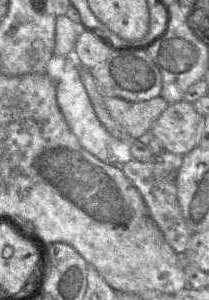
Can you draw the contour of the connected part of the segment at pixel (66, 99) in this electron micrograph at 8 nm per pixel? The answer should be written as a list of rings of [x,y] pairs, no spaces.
[[[71,51],[65,58],[64,73],[60,81],[56,84],[58,106],[82,148],[99,160],[109,163],[110,134],[97,118],[86,89],[81,81],[80,67],[83,66],[78,63],[78,56],[74,51]]]

